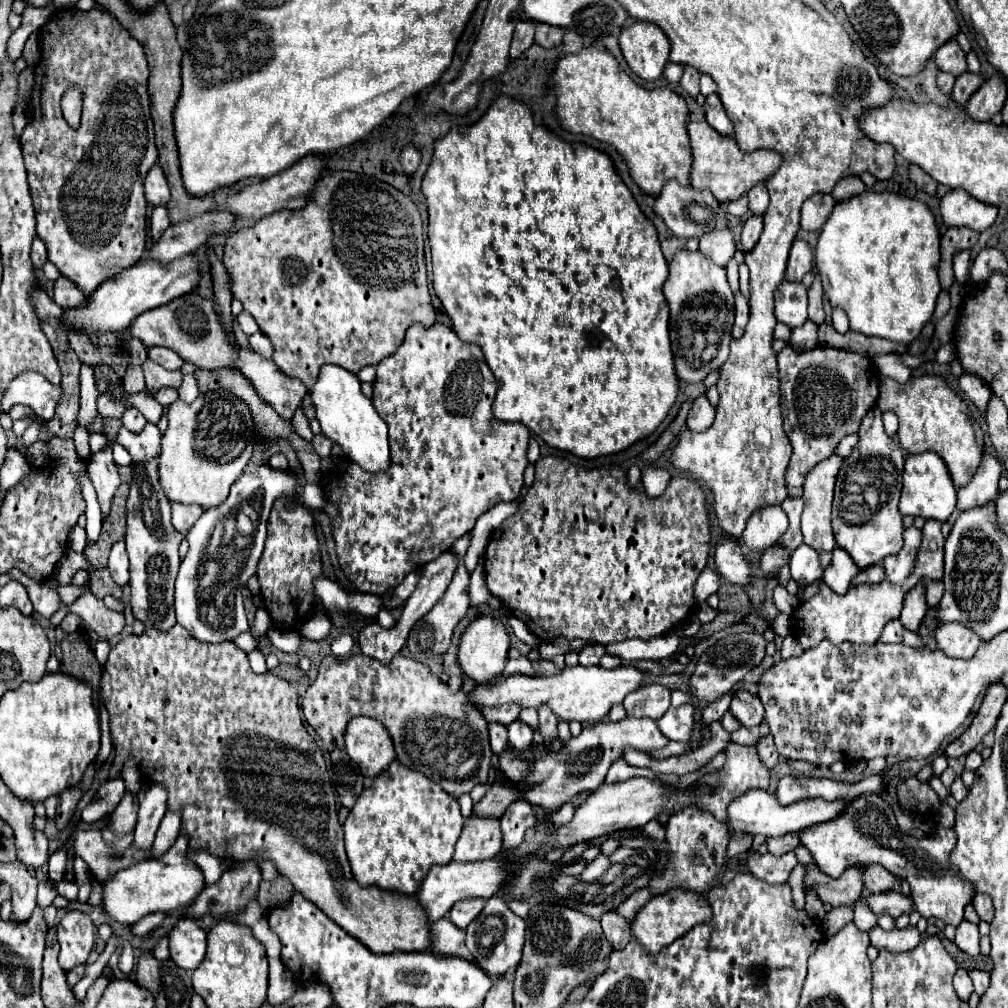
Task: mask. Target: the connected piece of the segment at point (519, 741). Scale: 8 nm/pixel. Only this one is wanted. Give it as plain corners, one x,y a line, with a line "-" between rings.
518,720
508,726
508,744
512,744
518,752
524,752
530,746
532,736
534,736
534,732

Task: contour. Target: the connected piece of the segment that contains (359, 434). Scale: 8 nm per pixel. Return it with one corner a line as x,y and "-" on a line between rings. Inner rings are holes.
326,364
320,368
316,384
308,390
312,406
316,410
318,422
322,422
322,432
340,432
340,442
350,442
344,450
354,456
356,464
370,472
382,472
390,466
390,448
388,448
388,428
386,422
378,416
372,400
362,394
360,380
356,374
344,370
336,364
-
356,442
356,446
352,446

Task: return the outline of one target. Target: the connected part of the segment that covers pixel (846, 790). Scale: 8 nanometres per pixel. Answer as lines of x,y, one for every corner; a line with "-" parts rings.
792,772
778,782
776,798
780,804
792,804
796,800
804,798
824,798
824,800
834,800
840,796
854,796
854,784
846,782
832,782
828,778
812,778
804,776
800,772

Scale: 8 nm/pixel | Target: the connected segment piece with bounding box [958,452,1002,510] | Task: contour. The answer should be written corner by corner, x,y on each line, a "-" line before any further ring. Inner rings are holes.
984,452
972,480
958,490
958,510
978,508
988,504
990,500
996,500
1000,472
1002,472
1002,466
998,458

